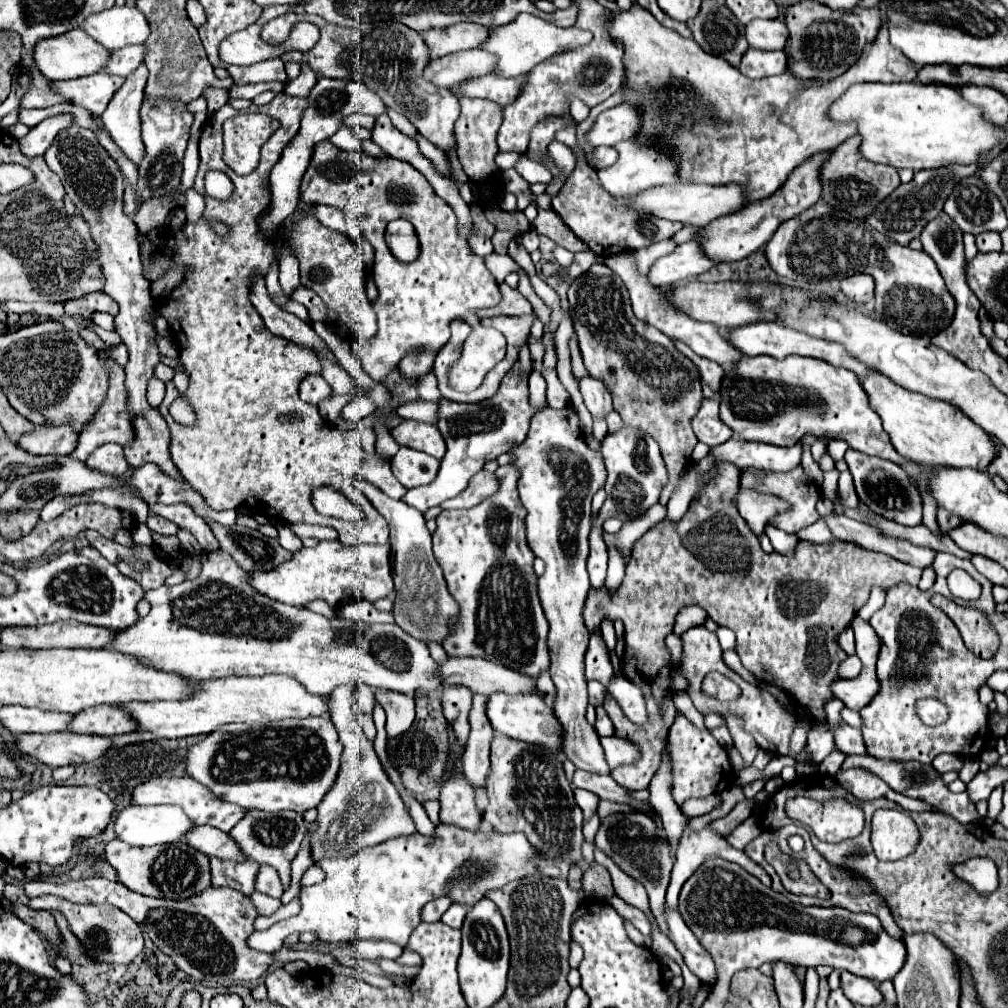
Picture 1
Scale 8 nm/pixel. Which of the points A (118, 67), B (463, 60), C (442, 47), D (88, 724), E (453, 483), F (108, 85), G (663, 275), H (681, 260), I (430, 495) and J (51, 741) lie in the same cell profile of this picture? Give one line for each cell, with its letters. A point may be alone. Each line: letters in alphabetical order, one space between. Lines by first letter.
A
B
C
D
E I
F
G H
J

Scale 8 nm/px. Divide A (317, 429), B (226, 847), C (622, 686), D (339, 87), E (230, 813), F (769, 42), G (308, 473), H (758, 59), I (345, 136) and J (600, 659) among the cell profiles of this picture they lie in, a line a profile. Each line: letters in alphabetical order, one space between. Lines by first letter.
A G
B
C
D
E
F
H
I
J

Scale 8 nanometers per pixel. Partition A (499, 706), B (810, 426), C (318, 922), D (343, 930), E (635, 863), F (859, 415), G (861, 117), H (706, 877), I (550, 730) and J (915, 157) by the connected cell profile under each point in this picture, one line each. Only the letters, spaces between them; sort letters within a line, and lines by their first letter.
A I
B F
C D
E
G J
H

